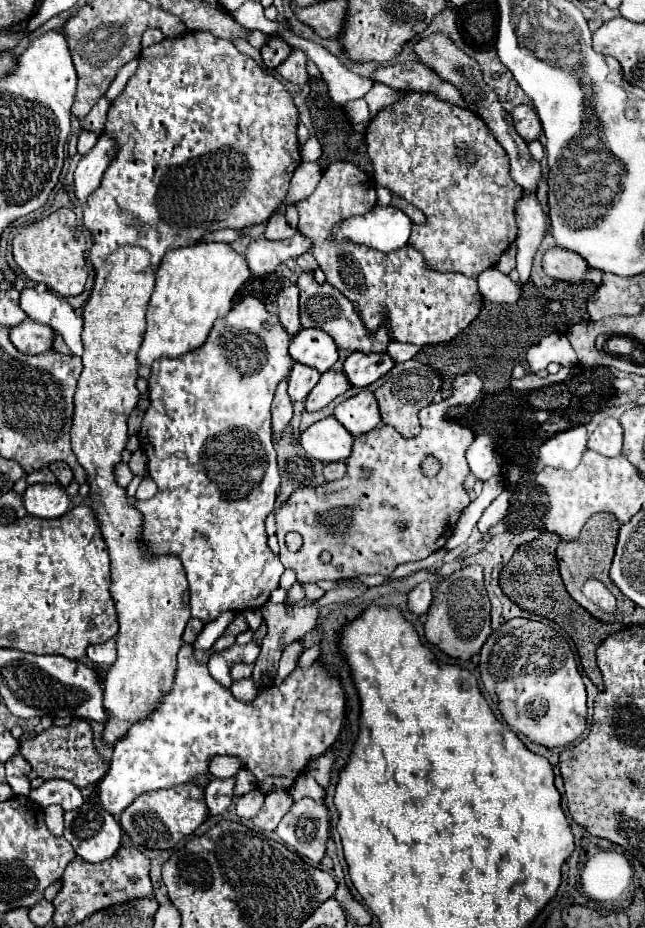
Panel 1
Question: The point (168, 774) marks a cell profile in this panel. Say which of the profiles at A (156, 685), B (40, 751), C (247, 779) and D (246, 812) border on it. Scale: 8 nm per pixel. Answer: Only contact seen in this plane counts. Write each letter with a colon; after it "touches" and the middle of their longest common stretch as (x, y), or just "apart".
A: touches (158, 699)
B: touches (105, 774)
C: touches (251, 773)
D: touches (261, 789)

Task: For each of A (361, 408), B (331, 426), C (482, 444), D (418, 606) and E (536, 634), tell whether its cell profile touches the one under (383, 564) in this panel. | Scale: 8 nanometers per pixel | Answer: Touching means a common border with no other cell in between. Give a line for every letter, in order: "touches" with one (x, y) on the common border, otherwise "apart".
A: touches (368, 431)
B: touches (351, 448)
C: touches (465, 454)
D: apart
E: apart

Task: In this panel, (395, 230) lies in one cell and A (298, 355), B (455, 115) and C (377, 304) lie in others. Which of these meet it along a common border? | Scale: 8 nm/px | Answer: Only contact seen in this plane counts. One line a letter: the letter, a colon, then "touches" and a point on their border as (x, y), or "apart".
A: apart
B: touches (409, 234)
C: touches (360, 243)

